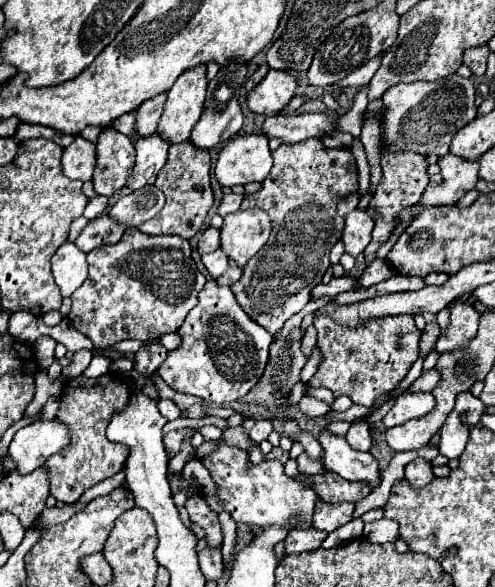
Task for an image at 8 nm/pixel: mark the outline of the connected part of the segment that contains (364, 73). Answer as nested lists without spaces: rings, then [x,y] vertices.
[[[376,55],[368,65],[352,71],[348,77],[344,77],[344,81],[340,79],[340,81],[336,81],[334,85],[336,85],[336,87],[364,87],[364,85],[368,85],[370,79],[374,77],[376,69],[380,67],[380,61],[382,61],[382,55]]]

